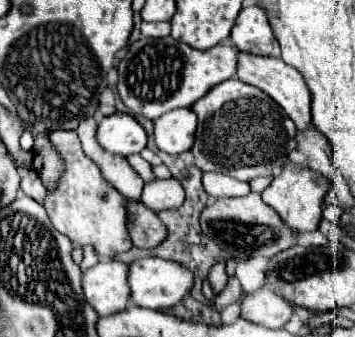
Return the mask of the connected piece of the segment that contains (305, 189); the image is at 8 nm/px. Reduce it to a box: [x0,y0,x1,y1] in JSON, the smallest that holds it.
[262,169,330,235]

